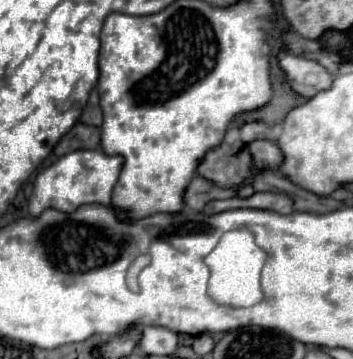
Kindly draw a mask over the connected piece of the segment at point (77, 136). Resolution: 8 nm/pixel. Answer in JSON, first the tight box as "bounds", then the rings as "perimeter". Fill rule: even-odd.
{"bounds":[55,122,99,156],"perimeter":[[[77,122],[55,146],[57,156],[71,154],[73,150],[97,150],[99,148],[99,128]]]}

